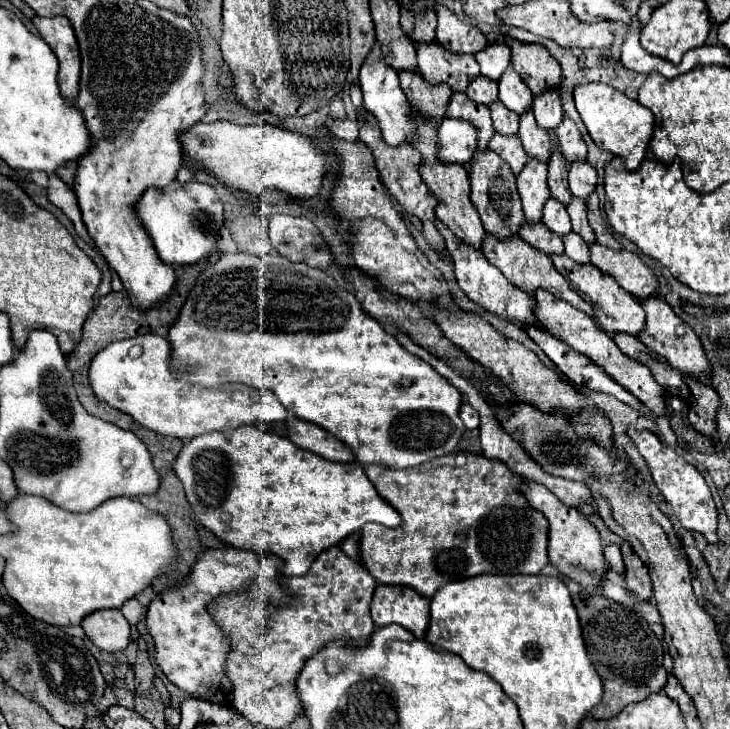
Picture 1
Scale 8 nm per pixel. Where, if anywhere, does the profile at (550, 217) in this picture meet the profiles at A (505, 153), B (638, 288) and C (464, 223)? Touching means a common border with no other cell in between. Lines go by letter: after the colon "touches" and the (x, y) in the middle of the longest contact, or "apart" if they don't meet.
A: apart
B: apart
C: apart

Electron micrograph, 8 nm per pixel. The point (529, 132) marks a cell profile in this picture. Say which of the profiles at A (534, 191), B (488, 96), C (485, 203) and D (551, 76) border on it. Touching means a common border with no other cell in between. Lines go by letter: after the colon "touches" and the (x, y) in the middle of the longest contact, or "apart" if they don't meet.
A: touches (539, 160)
B: apart
C: apart
D: apart

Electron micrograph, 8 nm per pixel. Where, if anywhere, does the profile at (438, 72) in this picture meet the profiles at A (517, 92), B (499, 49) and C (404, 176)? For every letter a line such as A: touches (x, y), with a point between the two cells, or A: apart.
A: apart
B: touches (478, 65)
C: apart

